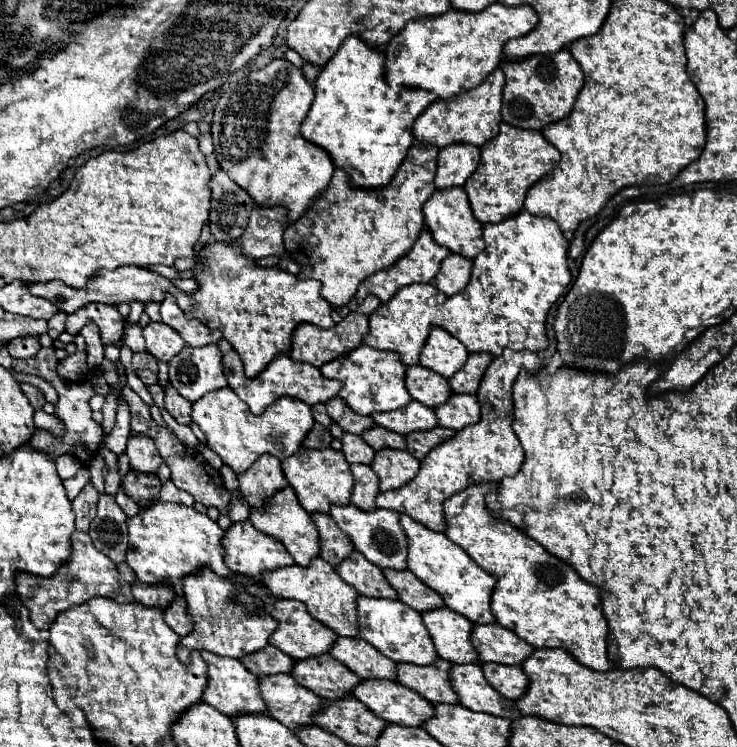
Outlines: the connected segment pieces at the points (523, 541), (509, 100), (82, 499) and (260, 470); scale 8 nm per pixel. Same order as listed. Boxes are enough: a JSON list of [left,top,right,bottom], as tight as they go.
[[444,482,614,672],[500,50,584,130],[72,484,100,532],[238,454,288,508]]

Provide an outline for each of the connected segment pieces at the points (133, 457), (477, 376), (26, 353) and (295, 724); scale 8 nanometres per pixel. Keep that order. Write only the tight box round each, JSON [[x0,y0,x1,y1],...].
[[126,436,162,474],[448,354,492,394],[6,336,40,358],[260,674,322,730]]

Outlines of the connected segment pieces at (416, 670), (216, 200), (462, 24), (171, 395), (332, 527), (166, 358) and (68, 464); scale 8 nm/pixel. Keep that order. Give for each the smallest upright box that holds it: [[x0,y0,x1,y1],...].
[[398,658,458,704],[210,170,254,244],[386,2,538,100],[166,386,192,426],[312,514,354,566],[144,322,184,362],[56,454,82,480]]

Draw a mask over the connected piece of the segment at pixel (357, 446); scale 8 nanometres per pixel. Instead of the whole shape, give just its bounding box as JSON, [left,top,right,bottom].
[342,434,374,464]

